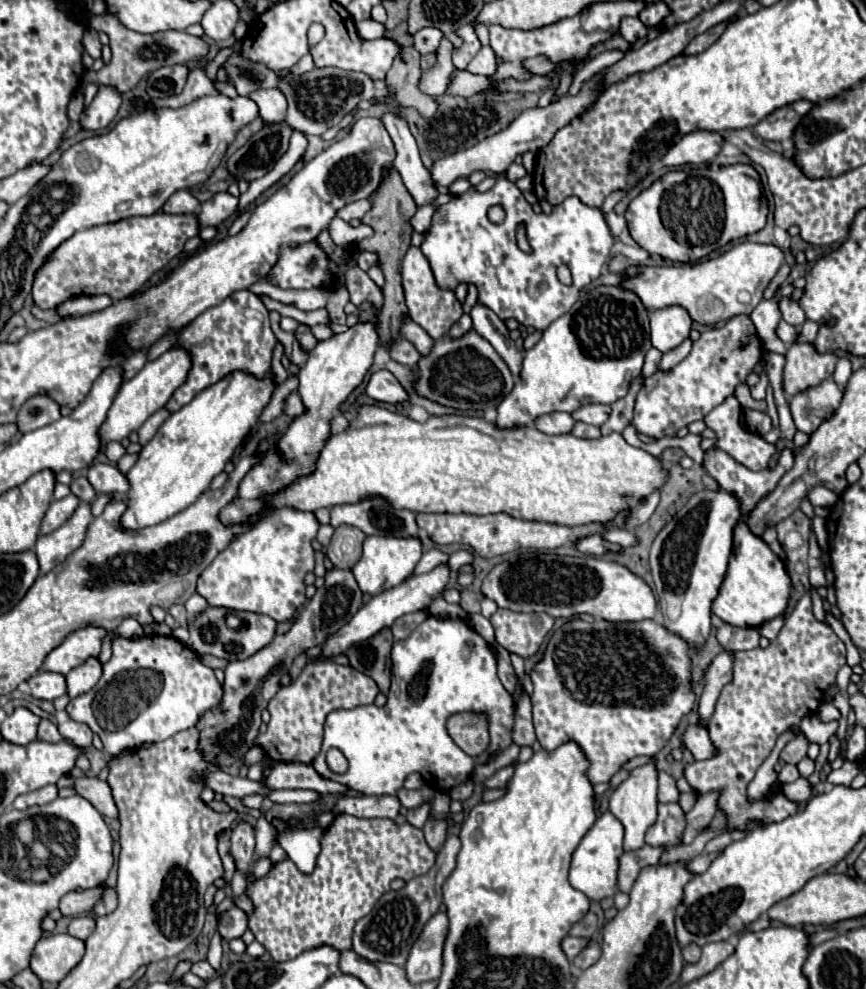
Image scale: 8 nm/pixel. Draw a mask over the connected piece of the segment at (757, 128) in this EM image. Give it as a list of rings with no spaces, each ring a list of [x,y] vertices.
[[[799,100],[793,104],[787,104],[783,108],[777,108],[767,118],[763,118],[759,124],[753,126],[753,132],[759,134],[763,140],[771,142],[783,142],[791,138],[791,132],[795,130],[795,124],[811,110],[813,104],[807,100]]]

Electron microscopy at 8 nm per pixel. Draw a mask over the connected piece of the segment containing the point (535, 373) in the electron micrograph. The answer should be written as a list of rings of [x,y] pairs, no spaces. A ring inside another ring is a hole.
[[[597,286],[591,292],[583,294],[569,312],[559,316],[541,336],[541,340],[525,352],[523,368],[519,382],[515,384],[513,392],[499,404],[497,426],[499,428],[515,428],[535,422],[537,416],[549,412],[573,412],[575,408],[599,402],[599,404],[613,404],[623,398],[631,386],[631,382],[641,374],[643,360],[647,350],[651,348],[651,334],[649,334],[649,310],[643,306],[641,298],[619,286]]]

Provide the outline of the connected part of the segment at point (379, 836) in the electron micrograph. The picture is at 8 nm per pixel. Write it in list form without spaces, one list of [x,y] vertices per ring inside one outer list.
[[[337,814],[321,836],[321,852],[311,874],[299,872],[285,858],[275,862],[267,876],[247,882],[245,896],[253,902],[249,930],[275,962],[291,960],[319,944],[335,944],[339,950],[351,950],[353,926],[391,890],[389,884],[395,878],[407,882],[425,874],[435,864],[435,856],[423,838],[423,830],[409,822],[399,826],[389,818],[363,820],[351,814]]]

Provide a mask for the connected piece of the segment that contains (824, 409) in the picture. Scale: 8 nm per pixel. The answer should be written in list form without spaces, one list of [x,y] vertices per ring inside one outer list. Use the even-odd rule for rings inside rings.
[[[827,378],[821,384],[795,394],[789,406],[797,430],[813,434],[823,420],[835,414],[835,410],[841,404],[841,398],[843,398],[843,388],[839,388],[833,378]]]

